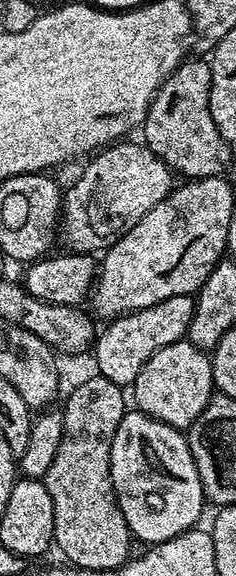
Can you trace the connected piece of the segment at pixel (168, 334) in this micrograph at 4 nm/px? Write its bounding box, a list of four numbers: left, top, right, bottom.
[94,295,196,387]

